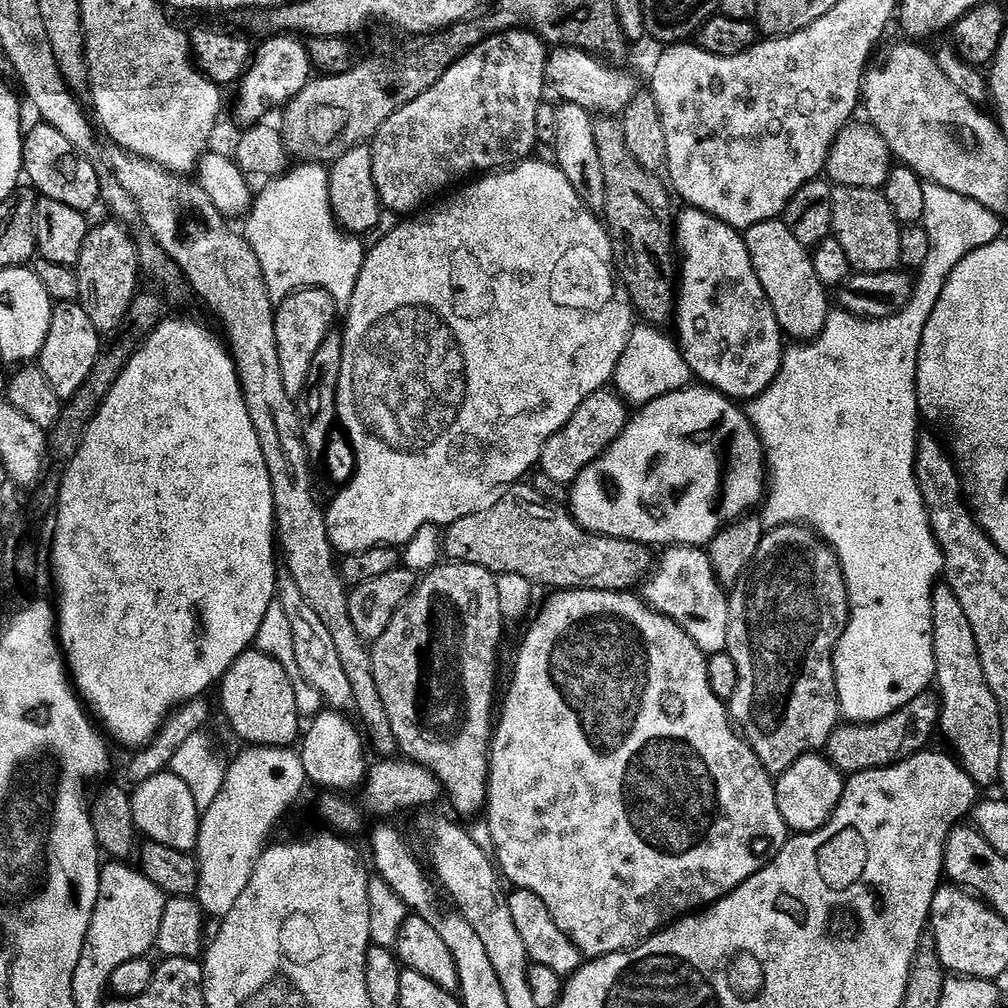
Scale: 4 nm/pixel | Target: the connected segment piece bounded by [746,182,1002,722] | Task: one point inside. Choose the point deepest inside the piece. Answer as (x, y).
(840, 423)

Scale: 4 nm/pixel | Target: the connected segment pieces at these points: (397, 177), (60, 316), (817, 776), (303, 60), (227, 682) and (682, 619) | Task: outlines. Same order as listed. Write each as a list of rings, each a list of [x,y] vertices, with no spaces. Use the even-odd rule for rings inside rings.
[[[483,40],[476,48],[453,62],[446,74],[442,74],[442,78],[430,86],[430,90],[418,94],[418,98],[404,104],[393,116],[386,118],[370,141],[374,158],[374,182],[381,205],[387,211],[389,208],[392,212],[412,214],[421,207],[419,204],[423,200],[450,187],[455,180],[463,181],[473,174],[503,170],[529,159],[535,153],[532,151],[540,136],[540,103],[544,100],[546,89],[544,71],[549,51],[547,43],[541,48],[488,48],[488,43]]]
[[[78,302],[57,303],[52,309],[50,330],[46,334],[44,349],[38,357],[38,366],[50,378],[50,386],[59,394],[61,401],[69,400],[82,386],[82,382],[92,373],[94,358],[102,343],[101,333],[90,322],[90,314]]]
[[[816,754],[797,756],[795,762],[785,772],[779,773],[778,779],[775,781],[778,810],[782,814],[782,818],[787,822],[789,829],[796,834],[814,832],[817,828],[823,826],[831,818],[832,811],[838,806],[838,802],[844,793],[846,780],[840,769],[832,765],[832,761],[828,759],[827,755],[812,755]]]
[[[272,34],[269,37],[269,40],[261,48],[259,45],[255,49],[252,65],[248,67],[248,71],[244,73],[238,84],[240,97],[236,100],[236,116],[244,126],[259,124],[267,117],[264,115],[271,108],[278,107],[277,109],[279,109],[281,106],[287,105],[288,101],[296,97],[314,76],[312,60],[308,55],[308,45],[304,40],[295,40],[296,36],[292,34]]]
[[[259,650],[244,652],[219,681],[220,704],[232,728],[249,745],[268,747],[292,746],[302,732],[302,717],[294,698],[292,677],[273,656]]]
[[[678,544],[665,547],[661,552],[664,553],[658,556],[650,575],[643,581],[642,595],[644,599],[656,611],[663,613],[664,616],[671,617],[676,624],[682,626],[682,630],[686,630],[686,634],[690,634],[690,638],[694,638],[696,645],[705,654],[720,652],[723,648],[725,651],[730,644],[730,625],[733,623],[734,617],[728,613],[730,597],[724,593],[727,592],[725,585],[721,584],[720,579],[716,577],[716,572],[712,568],[707,551],[700,546]]]

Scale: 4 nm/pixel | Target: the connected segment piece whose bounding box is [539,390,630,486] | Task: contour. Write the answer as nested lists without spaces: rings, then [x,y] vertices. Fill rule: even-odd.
[[[601,390],[590,394],[582,406],[566,422],[562,430],[558,430],[546,442],[540,455],[539,467],[556,484],[571,485],[578,478],[578,474],[590,462],[594,461],[620,437],[630,419],[630,408],[615,391]],[[629,411],[629,412],[628,412]]]

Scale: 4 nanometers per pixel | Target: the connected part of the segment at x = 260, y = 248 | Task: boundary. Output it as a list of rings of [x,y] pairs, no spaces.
[[[304,162],[296,167],[300,168],[293,172],[285,171],[267,181],[269,184],[253,199],[246,216],[248,225],[243,225],[242,231],[248,237],[254,254],[258,254],[273,301],[282,301],[302,288],[325,288],[333,300],[347,302],[354,294],[354,286],[358,286],[358,274],[362,274],[366,244],[360,241],[363,239],[359,235],[345,232],[337,224],[330,206],[328,168],[320,162]]]

